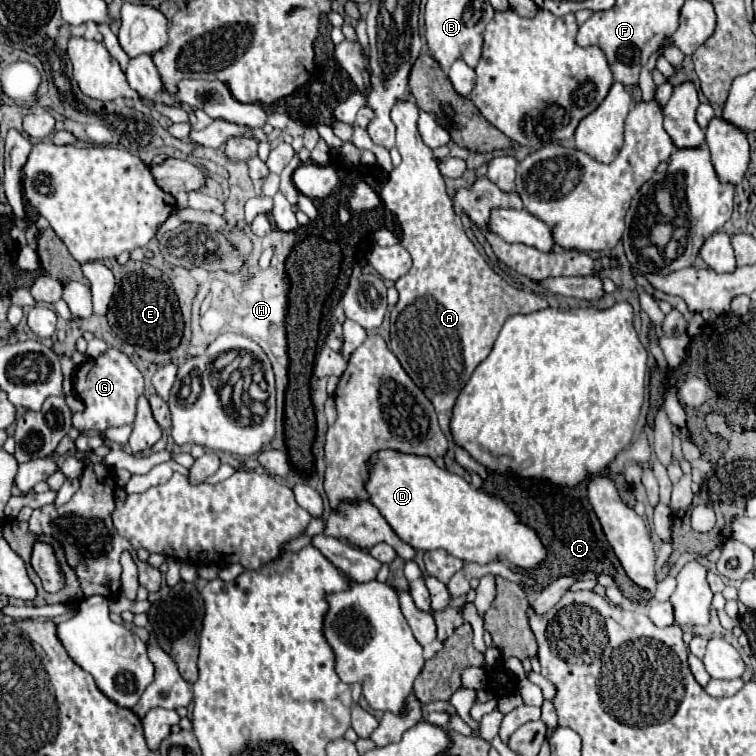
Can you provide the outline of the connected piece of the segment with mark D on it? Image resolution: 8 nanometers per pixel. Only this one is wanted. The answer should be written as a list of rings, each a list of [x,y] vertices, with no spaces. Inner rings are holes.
[[[379,451],[371,459],[369,469],[369,483],[365,489],[371,495],[371,503],[379,509],[379,513],[387,519],[393,531],[399,535],[401,541],[409,543],[413,549],[433,551],[445,549],[447,553],[459,557],[461,561],[475,561],[487,565],[495,559],[511,563],[523,571],[539,569],[543,559],[547,559],[547,549],[541,543],[541,537],[535,529],[521,523],[517,513],[499,497],[485,493],[483,489],[475,489],[463,477],[449,473],[435,465],[431,457],[417,457],[417,455],[397,455],[397,451]]]

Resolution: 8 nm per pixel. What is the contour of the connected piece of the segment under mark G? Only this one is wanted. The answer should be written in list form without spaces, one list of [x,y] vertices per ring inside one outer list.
[[[109,349],[99,359],[93,359],[79,367],[77,381],[75,381],[75,393],[85,403],[85,413],[73,415],[75,429],[85,431],[101,431],[105,427],[119,427],[119,425],[131,425],[135,421],[135,407],[137,399],[145,393],[143,387],[143,375],[139,369],[131,363],[131,359],[121,353],[119,349]]]

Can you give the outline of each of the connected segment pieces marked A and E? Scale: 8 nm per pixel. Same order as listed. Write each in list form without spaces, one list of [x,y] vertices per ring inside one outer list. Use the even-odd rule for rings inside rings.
[[[411,101],[397,103],[397,107],[393,107],[393,123],[397,127],[397,149],[403,161],[397,169],[389,173],[389,179],[379,193],[383,205],[399,219],[401,231],[403,231],[401,245],[413,257],[411,271],[405,277],[397,279],[395,283],[399,291],[399,301],[391,311],[391,351],[397,355],[397,359],[401,361],[401,365],[405,367],[413,383],[417,383],[417,387],[421,387],[425,397],[433,403],[439,415],[441,431],[449,439],[447,455],[455,459],[453,455],[455,443],[449,431],[449,423],[451,423],[451,411],[457,401],[457,395],[467,385],[475,367],[489,355],[505,319],[515,313],[533,313],[533,311],[545,309],[549,307],[549,303],[535,293],[515,289],[507,281],[503,281],[487,265],[487,261],[475,249],[471,239],[465,235],[461,219],[453,209],[453,201],[445,191],[445,179],[439,171],[433,151],[425,147],[417,131],[417,115],[419,115],[419,109]]]
[[[107,259],[103,263],[115,273],[117,279],[115,295],[107,313],[109,325],[117,337],[129,345],[139,345],[153,351],[171,351],[179,347],[183,339],[183,317],[169,277],[165,275],[165,285],[153,285],[159,279],[159,271],[149,263],[131,259],[125,265],[119,265],[113,259]]]

